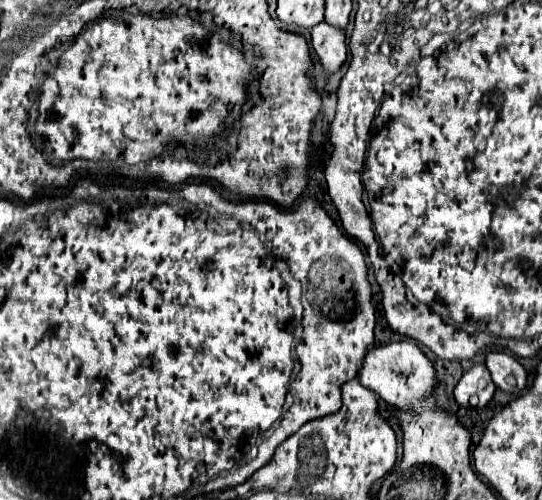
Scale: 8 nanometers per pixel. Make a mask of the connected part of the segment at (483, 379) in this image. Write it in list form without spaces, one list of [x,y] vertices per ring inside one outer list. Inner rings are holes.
[[[472,364],[470,370],[464,372],[460,382],[456,384],[454,400],[456,400],[458,406],[482,410],[492,400],[494,390],[496,390],[496,386],[494,386],[494,382],[490,378],[488,368],[484,368],[484,364]],[[472,394],[476,394],[480,398],[480,402],[476,406],[468,406],[468,400],[470,400]]]

